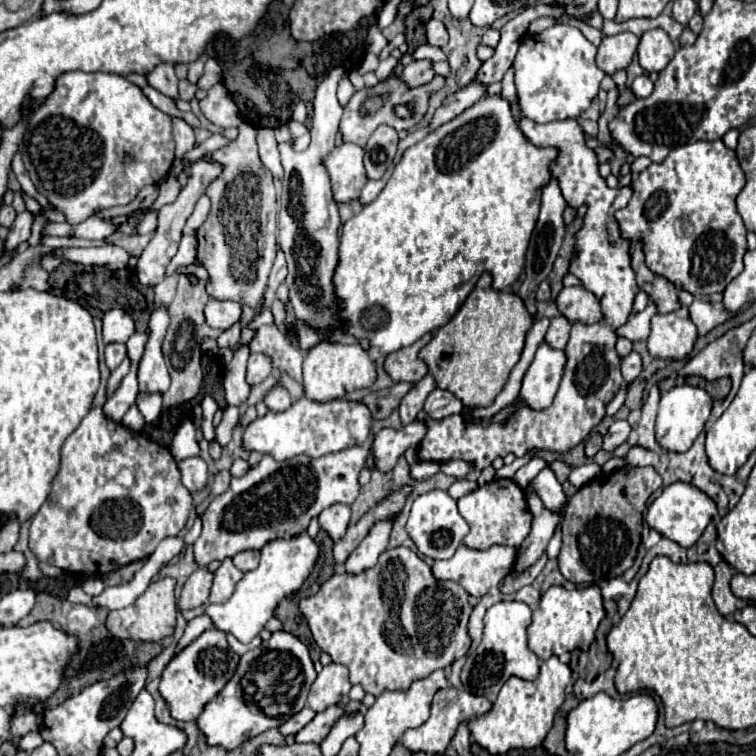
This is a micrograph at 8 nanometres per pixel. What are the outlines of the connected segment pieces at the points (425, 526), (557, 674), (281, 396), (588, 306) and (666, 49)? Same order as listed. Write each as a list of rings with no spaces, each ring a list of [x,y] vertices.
[[[431,490],[431,492],[415,498],[405,530],[423,556],[429,556],[433,560],[445,560],[445,558],[451,558],[455,554],[457,546],[461,544],[461,540],[469,532],[469,526],[463,520],[463,516],[459,514],[457,502],[447,492]]]
[[[551,656],[541,664],[541,672],[535,682],[511,676],[503,684],[493,708],[483,716],[469,720],[471,736],[479,746],[489,750],[491,754],[505,754],[511,748],[539,746],[553,726],[555,712],[565,700],[565,688],[569,682],[571,682],[571,668],[563,664],[557,656]]]
[[[275,386],[267,396],[265,396],[265,404],[271,412],[285,412],[291,406],[291,396],[287,390],[283,390],[281,386]]]
[[[571,286],[563,288],[557,296],[557,308],[569,322],[583,322],[593,324],[595,320],[601,320],[599,316],[599,300],[591,292],[587,292],[583,286]]]
[[[649,30],[639,40],[639,64],[647,72],[661,72],[675,56],[675,46],[663,30]]]

